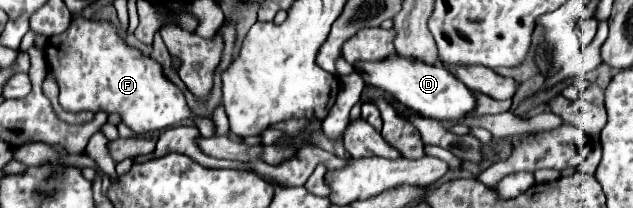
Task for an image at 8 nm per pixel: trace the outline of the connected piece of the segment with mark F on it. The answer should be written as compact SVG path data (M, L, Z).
M72 16L66 32L46 40L44 54L60 88L60 106L68 112L88 110L94 114L106 112L108 116L118 114L122 124L126 124L134 134L166 130L192 118L200 136L210 138L216 134L216 124L210 118L194 116L182 90L164 76L162 66L128 46L116 32L116 26L108 20Z

